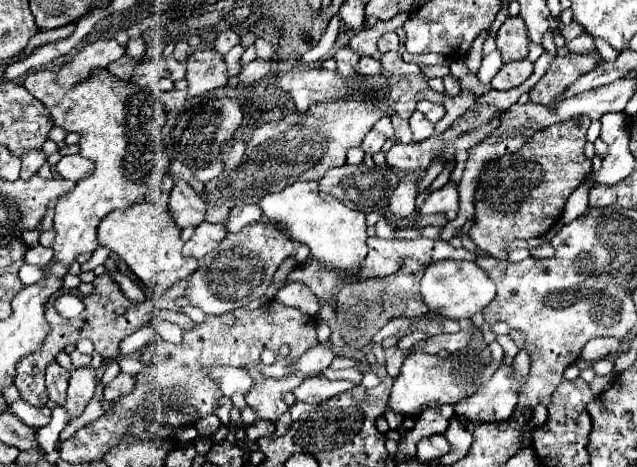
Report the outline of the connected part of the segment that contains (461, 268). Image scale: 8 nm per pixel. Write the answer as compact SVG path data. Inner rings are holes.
M439 261L425 269L421 279L421 299L431 313L449 319L471 319L475 313L483 311L495 299L495 283L487 273L471 261Z

